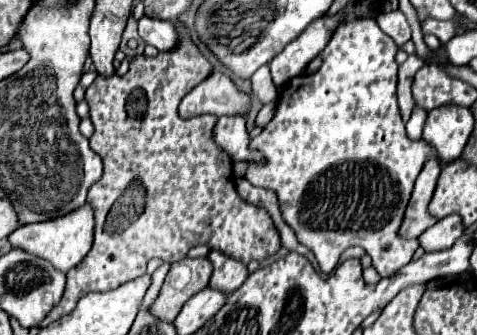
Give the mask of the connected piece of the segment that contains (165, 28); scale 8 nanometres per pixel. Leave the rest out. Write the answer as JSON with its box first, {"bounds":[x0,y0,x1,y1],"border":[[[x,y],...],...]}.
{"bounds":[139,18,177,52],"border":[[[139,18],[139,36],[155,46],[159,52],[167,52],[171,48],[177,46],[177,32],[175,32],[175,26],[173,22],[163,22],[161,18]]]}

